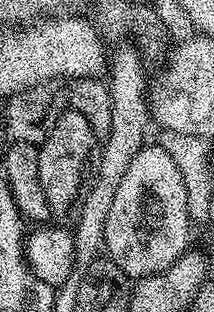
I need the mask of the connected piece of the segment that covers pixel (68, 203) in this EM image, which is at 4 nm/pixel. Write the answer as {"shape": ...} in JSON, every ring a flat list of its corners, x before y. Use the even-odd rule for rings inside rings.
{"shape":[[66,110,54,122,54,130,38,146,38,178,42,178,42,190,46,190,46,202,50,206,52,216,57,221,71,217,77,211,82,199,82,193,89,179,88,167,94,164,94,157,98,152,98,138,94,130,90,130,90,122,82,118,82,114]]}

